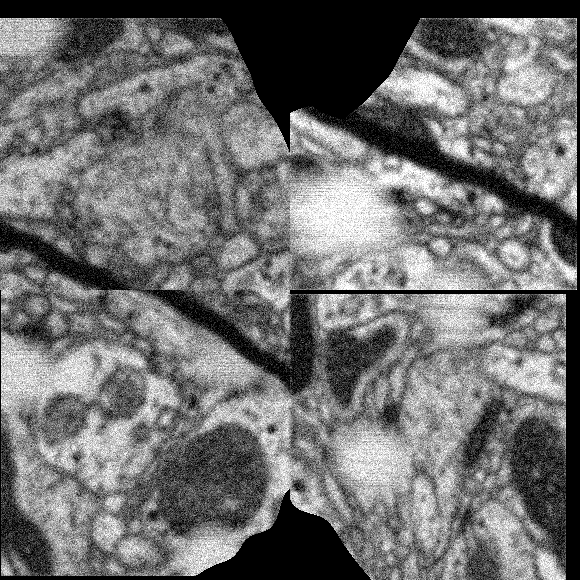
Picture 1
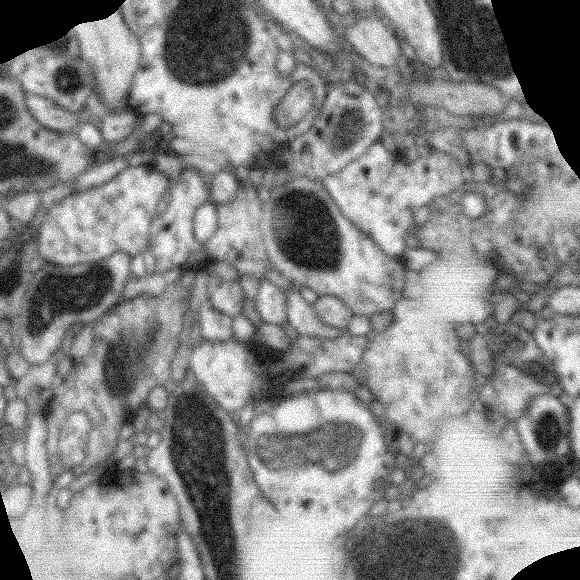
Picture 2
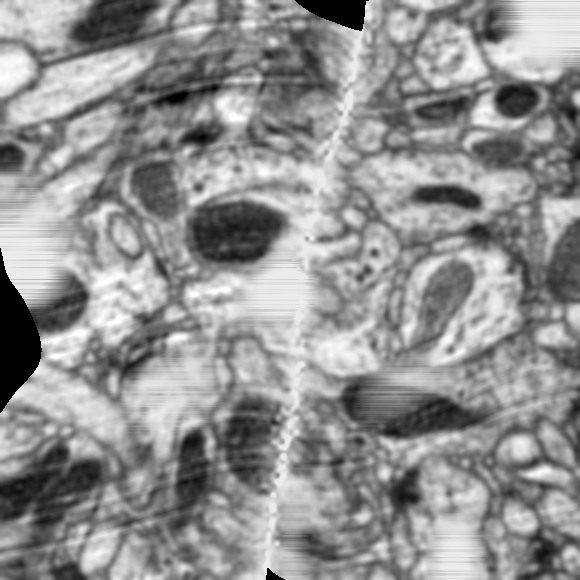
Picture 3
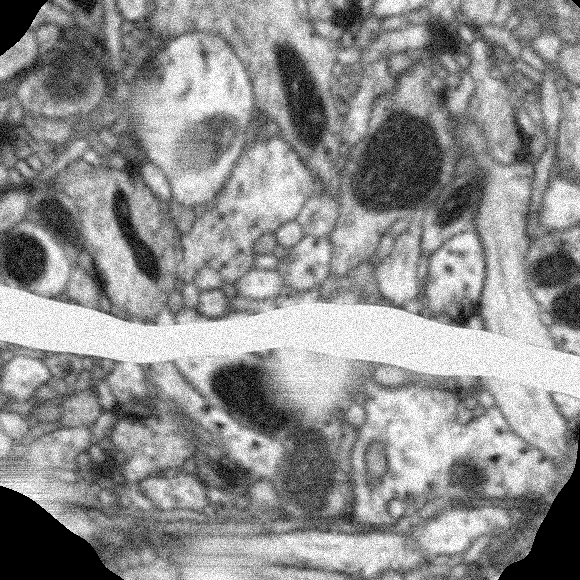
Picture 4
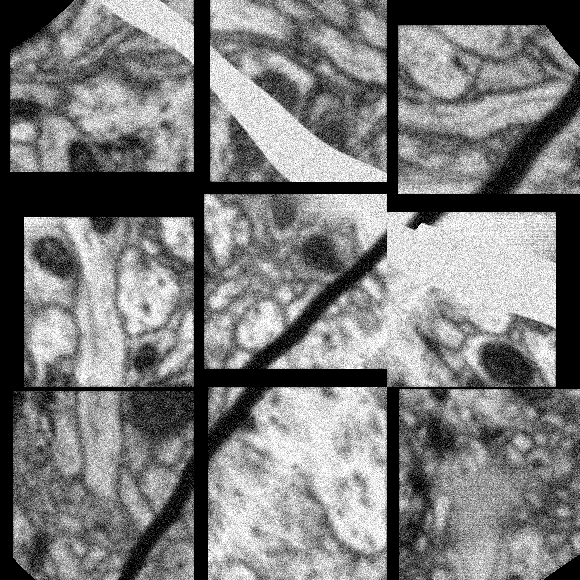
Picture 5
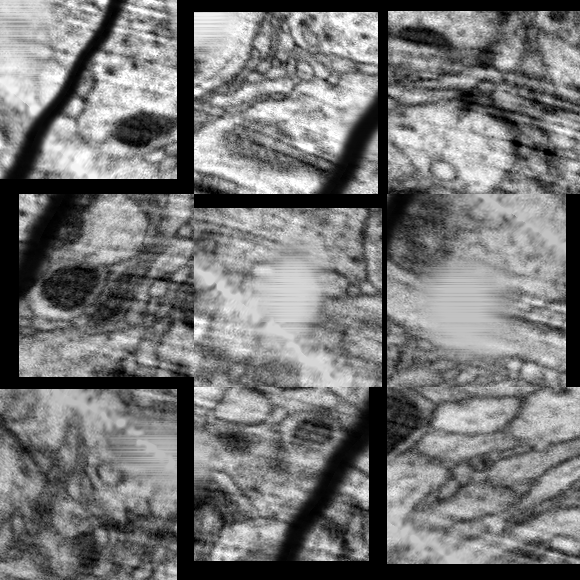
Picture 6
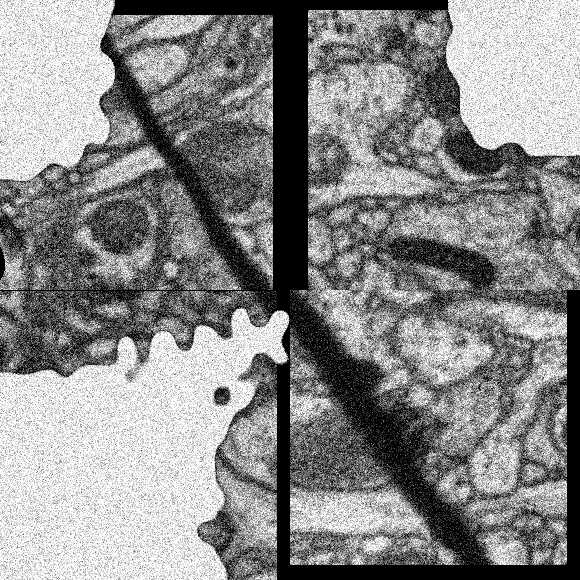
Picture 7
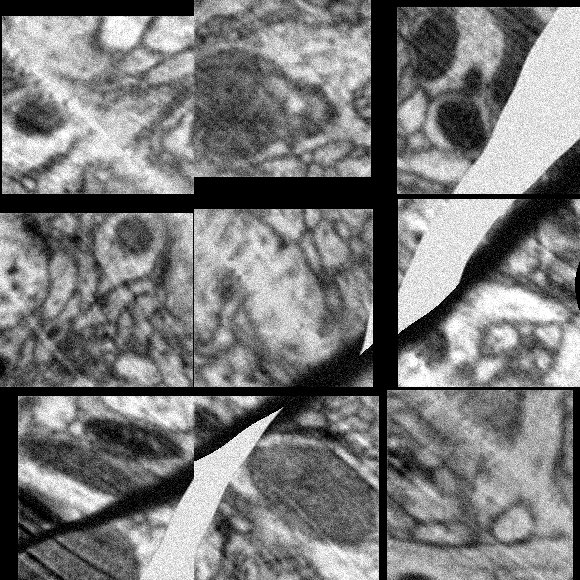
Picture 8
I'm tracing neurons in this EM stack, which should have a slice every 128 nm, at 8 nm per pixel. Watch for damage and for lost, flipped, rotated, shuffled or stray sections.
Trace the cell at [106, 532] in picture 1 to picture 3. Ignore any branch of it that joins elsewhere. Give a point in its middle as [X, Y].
[552, 335]

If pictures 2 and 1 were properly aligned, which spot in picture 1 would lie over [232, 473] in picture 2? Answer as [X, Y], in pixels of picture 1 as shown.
[21, 460]

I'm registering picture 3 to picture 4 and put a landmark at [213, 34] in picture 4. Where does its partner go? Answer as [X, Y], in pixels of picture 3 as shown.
[486, 357]

